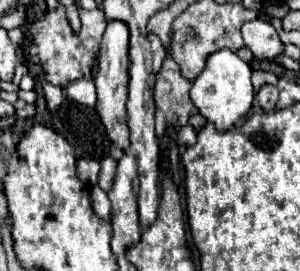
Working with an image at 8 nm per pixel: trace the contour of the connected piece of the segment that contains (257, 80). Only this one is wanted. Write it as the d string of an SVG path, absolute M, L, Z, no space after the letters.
M254 71L254 73L252 73L252 85L254 85L254 91L256 91L256 93L258 93L258 89L260 89L262 85L266 85L266 83L276 85L276 83L278 83L276 75L272 75L272 73L268 73L268 71Z

